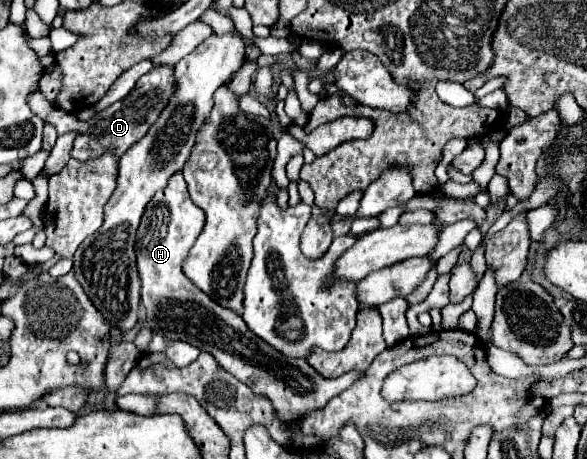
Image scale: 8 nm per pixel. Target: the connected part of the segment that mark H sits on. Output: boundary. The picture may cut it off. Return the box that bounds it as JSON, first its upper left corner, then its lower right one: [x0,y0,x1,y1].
[135,174,361,424]

